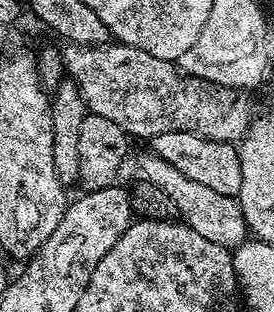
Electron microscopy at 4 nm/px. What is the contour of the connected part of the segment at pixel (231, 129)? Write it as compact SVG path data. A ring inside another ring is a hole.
M110 43L107 45L71 45L66 44L63 49L65 72L79 87L81 97L85 101L86 110L95 115L103 115L103 119L111 119L111 123L119 123L119 127L123 127L130 138L146 137L152 139L170 133L171 131L183 131L184 133L194 133L200 137L206 137L212 141L228 141L230 143L240 142L241 138L246 136L249 131L250 124L255 116L254 110L249 110L249 105L244 101L244 96L234 96L232 92L226 91L221 87L214 87L206 82L200 81L198 77L191 77L188 73L182 73L180 68L174 62L164 61L163 59L155 59L155 55L147 55L147 51L139 51L139 47L131 47L130 45L122 45L120 43Z

